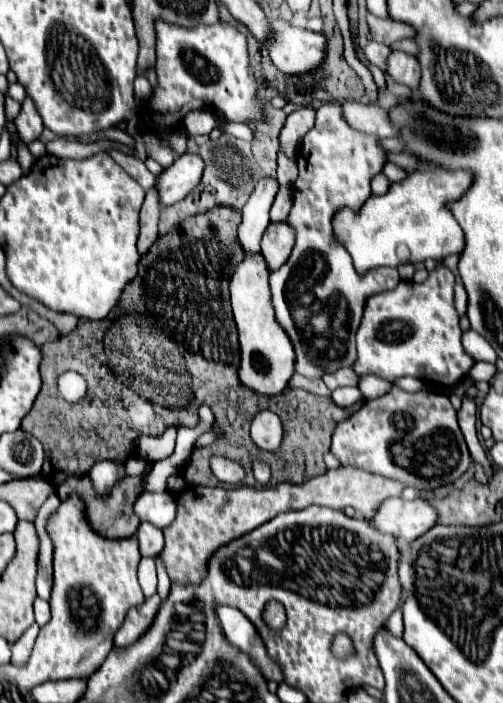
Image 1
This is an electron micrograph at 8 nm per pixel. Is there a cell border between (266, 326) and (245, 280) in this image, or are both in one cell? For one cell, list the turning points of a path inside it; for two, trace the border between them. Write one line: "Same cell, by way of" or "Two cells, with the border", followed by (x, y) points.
Same cell, by way of (251, 303)

